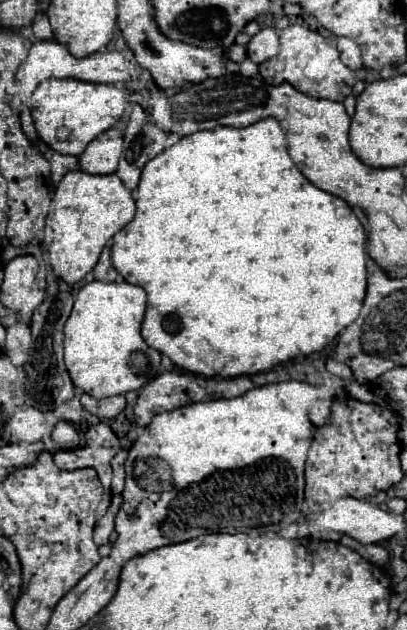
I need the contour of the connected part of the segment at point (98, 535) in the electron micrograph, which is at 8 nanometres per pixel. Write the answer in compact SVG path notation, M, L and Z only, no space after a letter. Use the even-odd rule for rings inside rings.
M107 516L101 518L101 520L97 522L97 526L95 526L95 544L97 544L97 546L103 546L103 544L109 540L109 534L113 532L113 522L107 522L107 524L105 524L105 520L109 520L109 518L107 518Z

